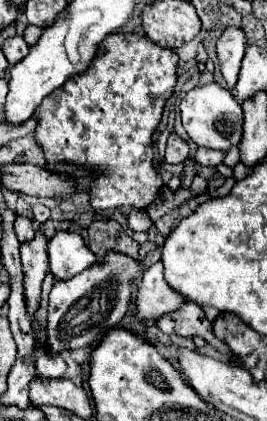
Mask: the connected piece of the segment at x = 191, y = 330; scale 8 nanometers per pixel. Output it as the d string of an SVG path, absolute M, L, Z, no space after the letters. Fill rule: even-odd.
M184 302L178 312L172 312L168 316L162 316L156 324L164 334L178 334L178 336L188 336L188 338L194 338L194 336L200 336L204 338L210 346L214 346L218 352L226 354L228 362L232 366L240 366L240 362L236 362L232 358L232 350L228 350L228 346L214 336L212 332L212 322L204 316L202 308L192 304L192 302Z

